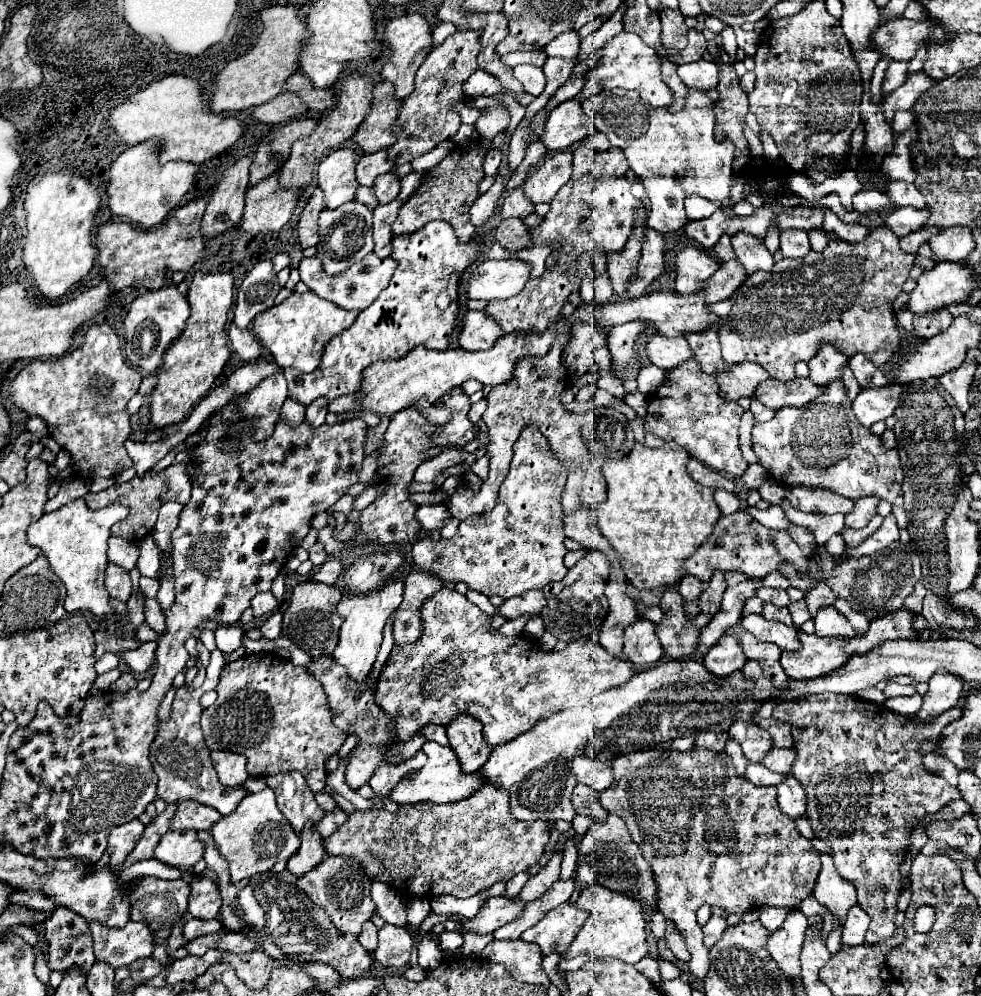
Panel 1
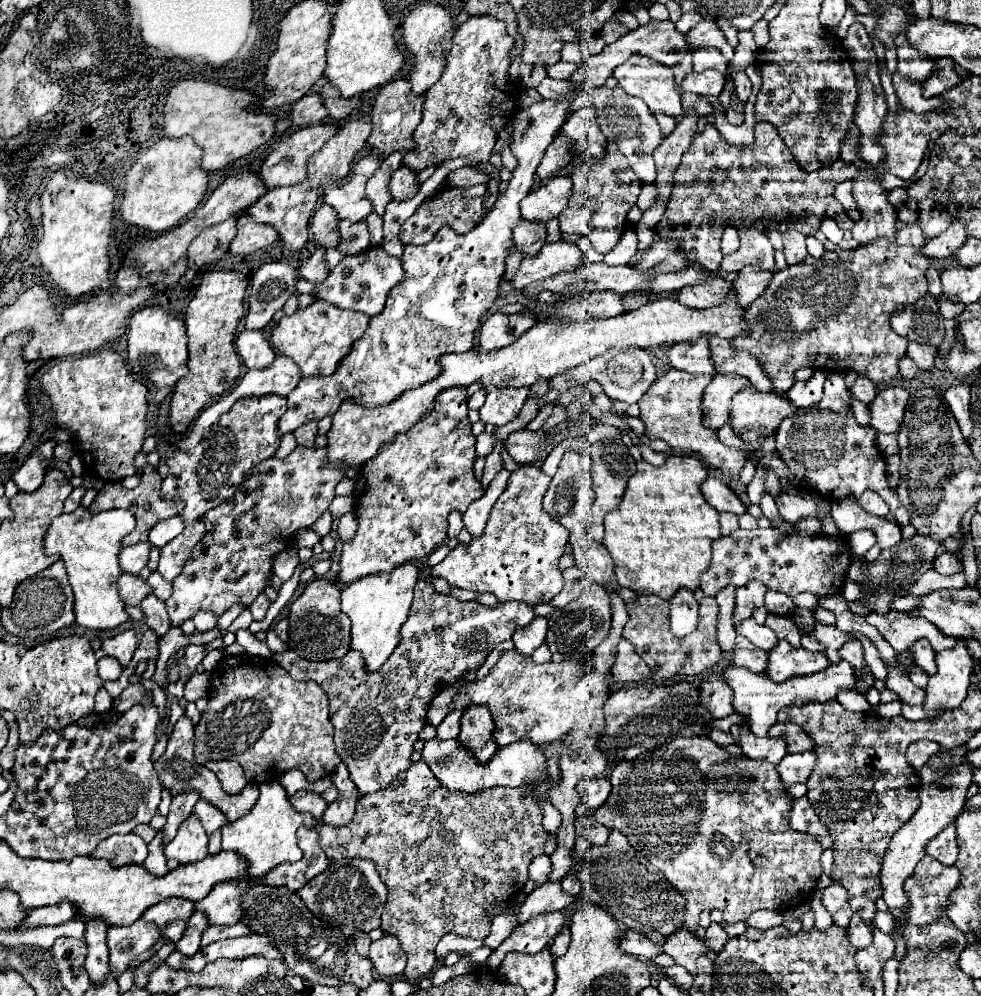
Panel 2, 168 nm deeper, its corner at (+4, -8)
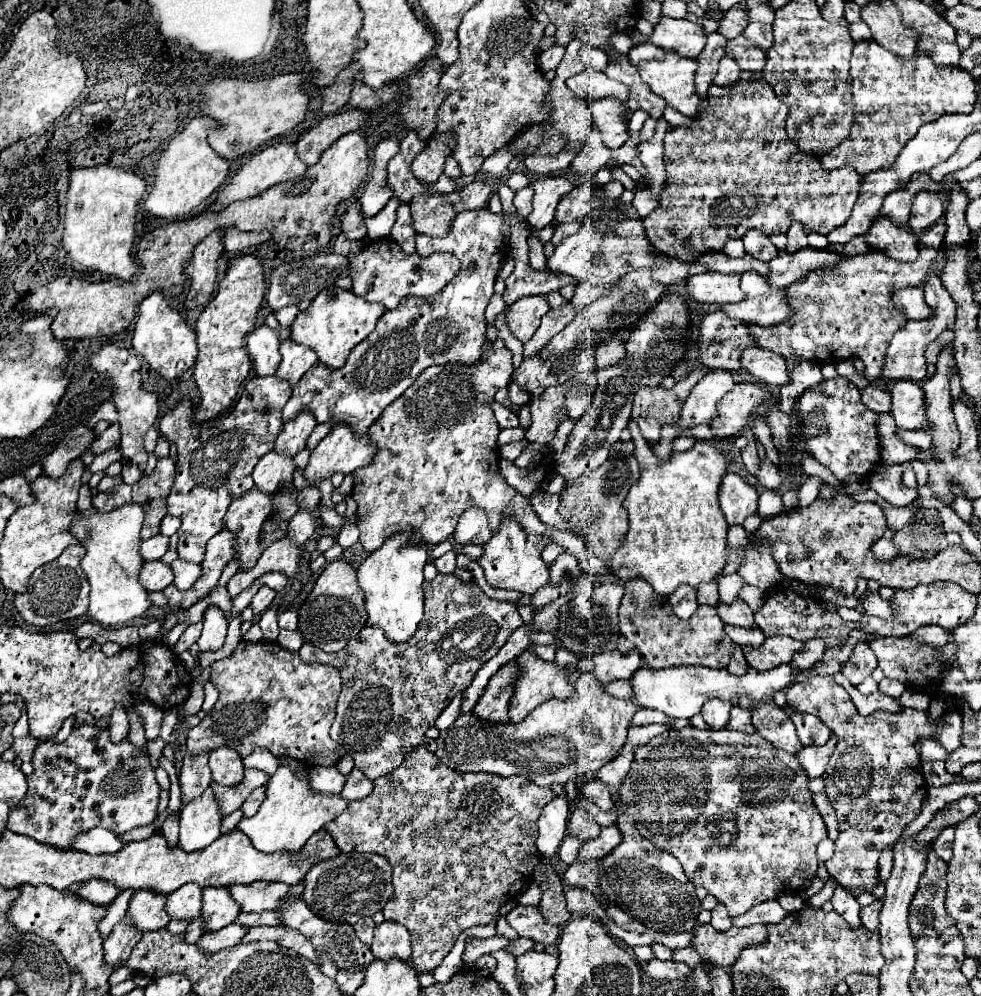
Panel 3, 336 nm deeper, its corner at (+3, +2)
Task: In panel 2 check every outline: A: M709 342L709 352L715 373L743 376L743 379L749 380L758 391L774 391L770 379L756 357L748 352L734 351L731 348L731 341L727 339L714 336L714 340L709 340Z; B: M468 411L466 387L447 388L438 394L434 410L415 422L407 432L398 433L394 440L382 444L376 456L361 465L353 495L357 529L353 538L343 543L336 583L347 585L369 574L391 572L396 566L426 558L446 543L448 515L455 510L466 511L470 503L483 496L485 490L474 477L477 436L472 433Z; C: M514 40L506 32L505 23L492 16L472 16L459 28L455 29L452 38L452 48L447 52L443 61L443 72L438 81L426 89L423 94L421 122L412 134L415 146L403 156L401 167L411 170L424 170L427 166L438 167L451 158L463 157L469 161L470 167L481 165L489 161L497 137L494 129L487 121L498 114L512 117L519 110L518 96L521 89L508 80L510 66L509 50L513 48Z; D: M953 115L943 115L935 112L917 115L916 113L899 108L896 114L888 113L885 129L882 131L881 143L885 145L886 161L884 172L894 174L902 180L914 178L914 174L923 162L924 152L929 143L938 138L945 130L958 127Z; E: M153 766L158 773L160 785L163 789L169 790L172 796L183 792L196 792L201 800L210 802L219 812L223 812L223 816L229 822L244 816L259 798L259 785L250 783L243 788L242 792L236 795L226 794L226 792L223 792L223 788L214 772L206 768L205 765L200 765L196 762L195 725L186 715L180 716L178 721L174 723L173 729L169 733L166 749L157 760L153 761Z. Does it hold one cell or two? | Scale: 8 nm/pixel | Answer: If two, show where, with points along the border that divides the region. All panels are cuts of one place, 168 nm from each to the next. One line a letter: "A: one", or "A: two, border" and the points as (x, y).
A: one
B: one
C: one
D: one
E: one

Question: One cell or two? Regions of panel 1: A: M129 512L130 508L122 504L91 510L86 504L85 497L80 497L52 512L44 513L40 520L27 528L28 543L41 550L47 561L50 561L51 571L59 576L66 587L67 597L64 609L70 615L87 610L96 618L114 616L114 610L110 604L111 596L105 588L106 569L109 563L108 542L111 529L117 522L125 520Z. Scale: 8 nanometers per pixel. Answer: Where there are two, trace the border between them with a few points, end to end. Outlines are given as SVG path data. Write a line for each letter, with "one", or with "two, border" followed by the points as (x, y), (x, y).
A: one

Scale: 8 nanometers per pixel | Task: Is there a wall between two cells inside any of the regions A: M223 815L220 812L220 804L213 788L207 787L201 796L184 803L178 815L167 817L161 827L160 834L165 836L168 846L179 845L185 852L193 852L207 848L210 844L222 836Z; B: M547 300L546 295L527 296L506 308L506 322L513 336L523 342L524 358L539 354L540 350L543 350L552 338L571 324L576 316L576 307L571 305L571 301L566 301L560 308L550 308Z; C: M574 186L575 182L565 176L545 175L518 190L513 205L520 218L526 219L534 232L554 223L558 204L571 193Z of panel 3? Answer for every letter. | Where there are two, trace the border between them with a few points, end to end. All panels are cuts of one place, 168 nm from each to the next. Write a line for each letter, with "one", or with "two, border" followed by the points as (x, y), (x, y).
A: two, border (179, 814), (179, 829), (178, 844)
B: two, border (550, 308), (540, 320), (535, 332), (524, 345)
C: two, border (527, 185), (533, 191), (533, 195), (531, 198), (531, 208), (526, 218)

